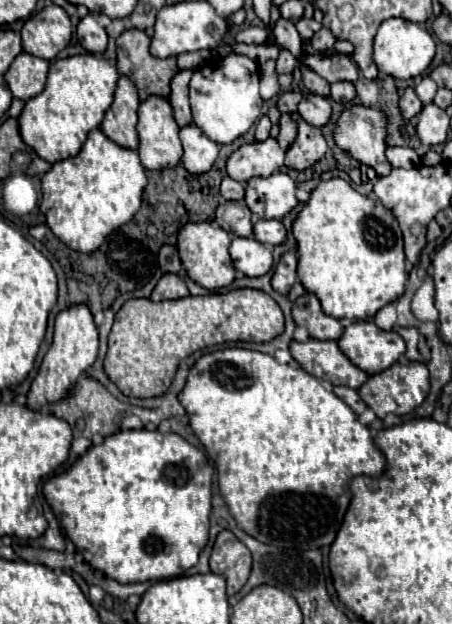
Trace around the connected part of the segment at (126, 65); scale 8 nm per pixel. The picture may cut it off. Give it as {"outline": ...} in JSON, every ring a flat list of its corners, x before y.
{"outline":[[138,29,124,31,116,39,116,45,118,45,118,73,126,75,126,77,130,77,130,81,134,81,140,101,146,101,152,95,158,95,158,97,170,95,170,81,180,71,174,57,166,57,166,59,152,57,150,55,150,37]]}

